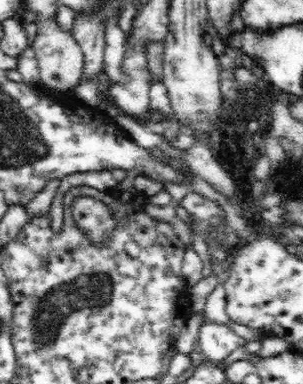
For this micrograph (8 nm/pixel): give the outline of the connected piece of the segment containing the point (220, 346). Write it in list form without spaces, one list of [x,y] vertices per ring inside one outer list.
[[[210,320],[202,323],[198,333],[198,345],[205,358],[209,360],[216,367],[221,365],[231,355],[237,348],[242,347],[246,344],[245,340],[240,336],[237,336],[235,332],[225,325],[218,325],[217,323],[212,323]]]

